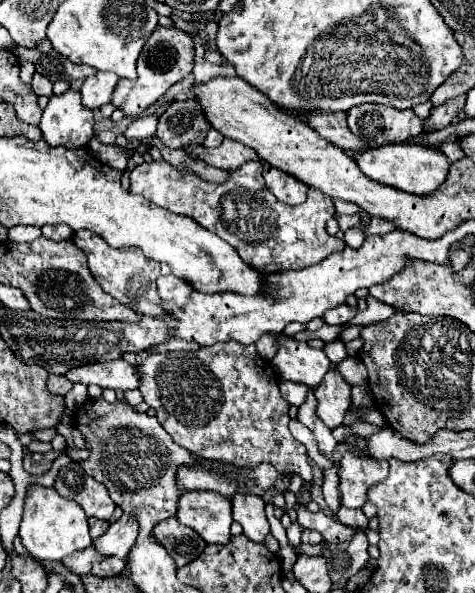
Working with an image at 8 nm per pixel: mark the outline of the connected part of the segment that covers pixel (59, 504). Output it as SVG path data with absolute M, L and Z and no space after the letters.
M32 484L26 492L24 518L20 524L20 540L26 546L26 550L40 562L62 560L64 556L76 550L84 550L92 544L86 514L82 512L82 508L76 502L62 498L54 488L38 484Z

